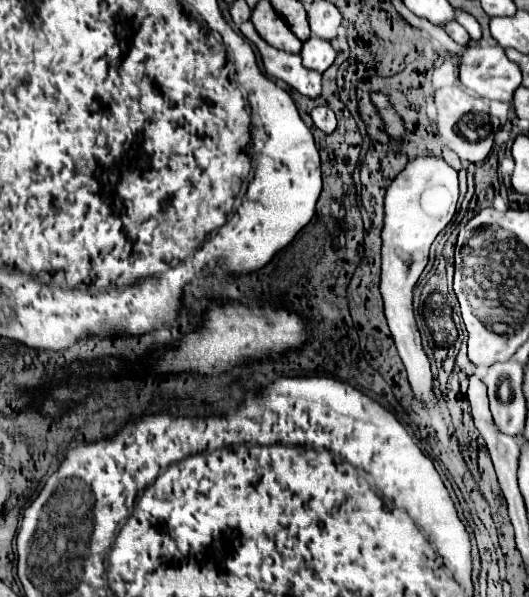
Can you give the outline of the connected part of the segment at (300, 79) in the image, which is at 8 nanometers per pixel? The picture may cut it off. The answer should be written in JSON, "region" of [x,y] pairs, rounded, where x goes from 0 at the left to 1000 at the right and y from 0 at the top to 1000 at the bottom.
{"region":[[[461,37],[454,44],[454,54],[461,57],[465,67],[473,67],[488,80],[488,87],[495,94],[499,117],[503,117],[507,127],[537,134],[560,154],[567,154],[571,161],[582,161],[590,168],[605,161],[605,154],[609,154],[609,124],[575,114],[563,90],[544,90],[544,87],[522,84],[510,74],[503,74],[488,60],[476,37]]]}

